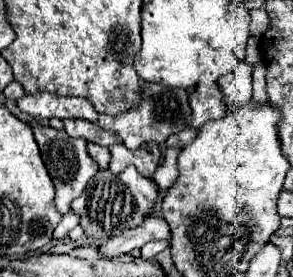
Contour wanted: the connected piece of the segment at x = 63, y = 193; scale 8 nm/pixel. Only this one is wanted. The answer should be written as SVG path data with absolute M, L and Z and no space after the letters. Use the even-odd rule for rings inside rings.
M32 123L32 129L34 129L34 137L38 141L44 165L56 187L54 205L62 215L66 215L70 211L72 199L76 199L84 191L88 181L98 173L98 165L96 165L96 161L92 161L88 147L86 147L88 143L84 139L72 139L68 133L64 133L64 129L56 131L50 125L42 125L42 123Z

